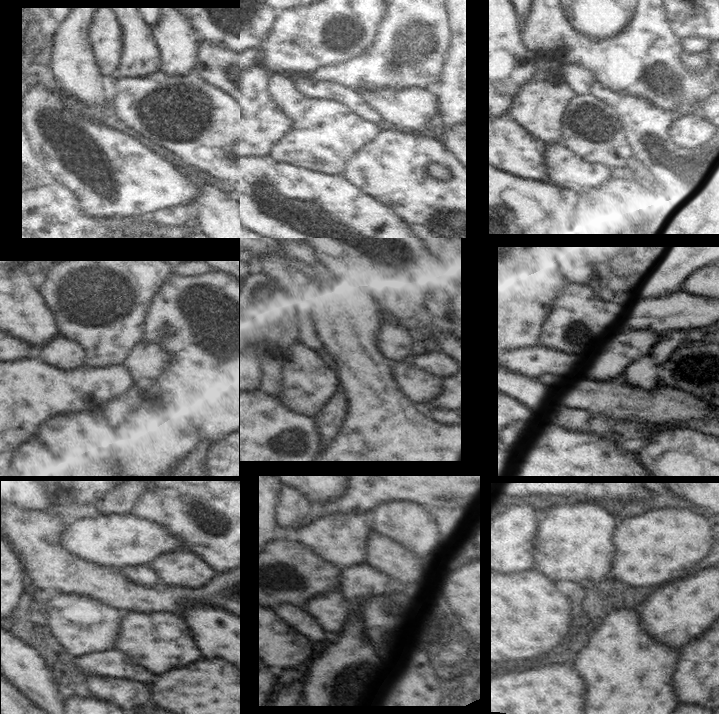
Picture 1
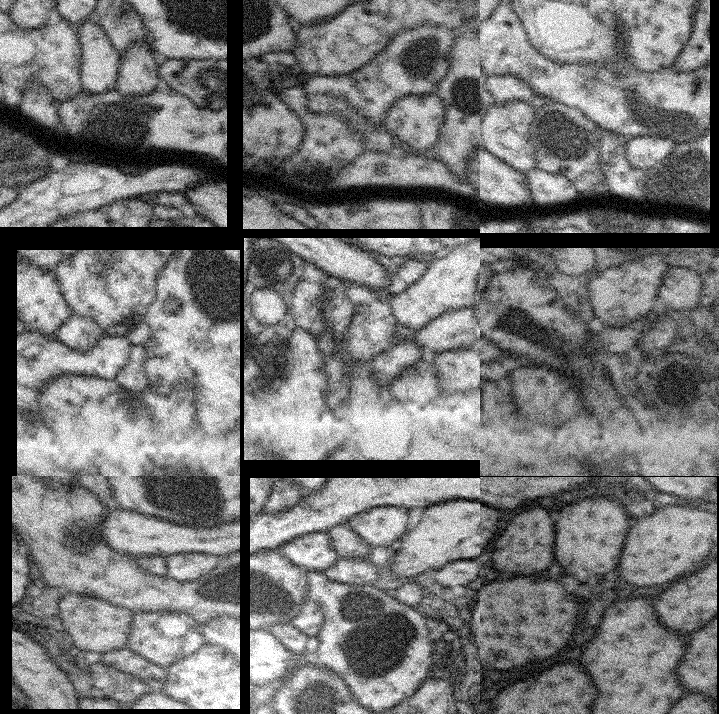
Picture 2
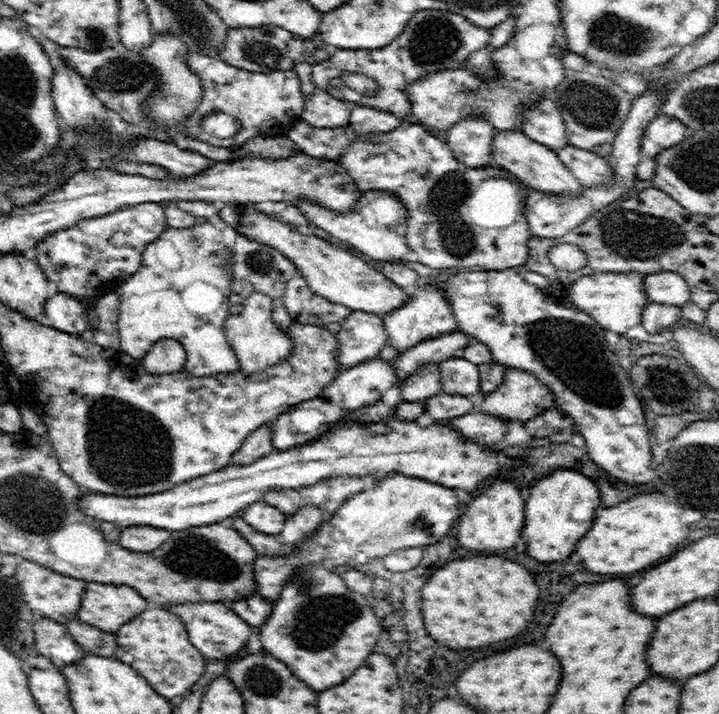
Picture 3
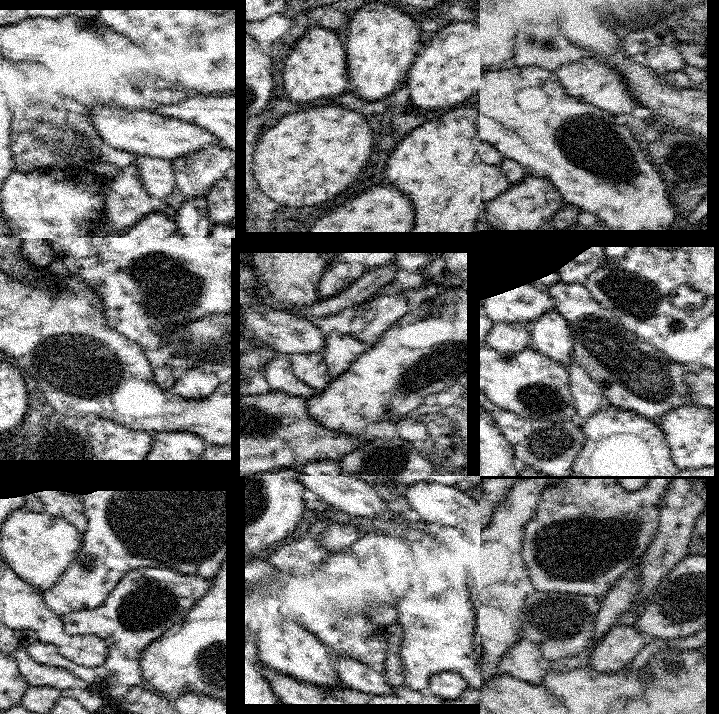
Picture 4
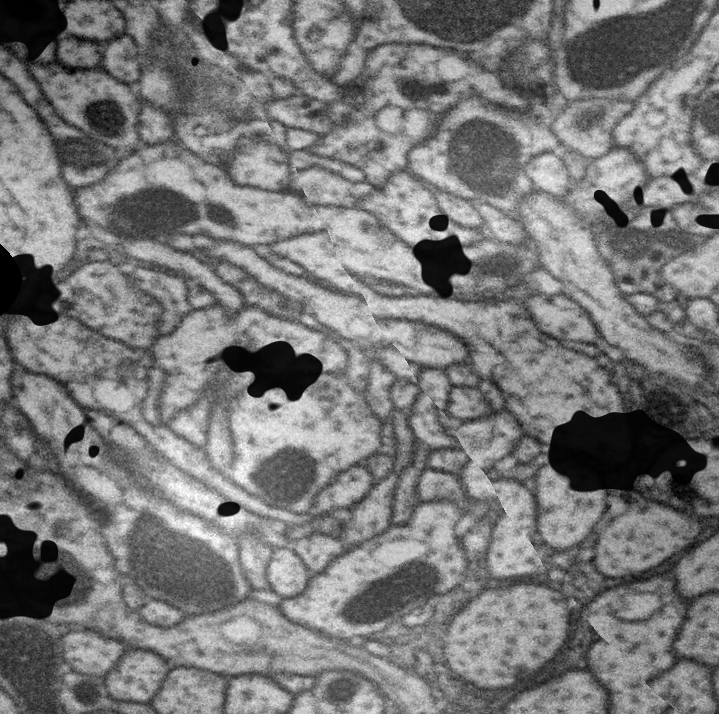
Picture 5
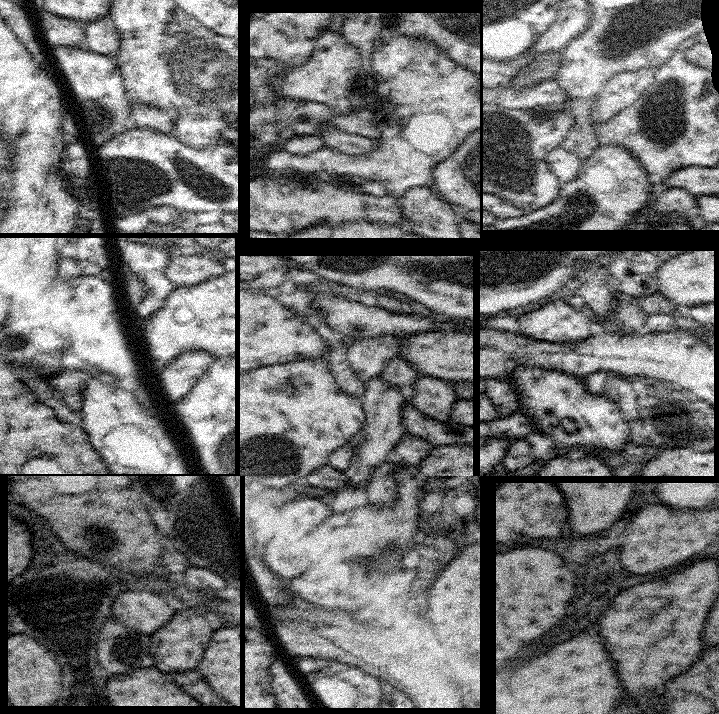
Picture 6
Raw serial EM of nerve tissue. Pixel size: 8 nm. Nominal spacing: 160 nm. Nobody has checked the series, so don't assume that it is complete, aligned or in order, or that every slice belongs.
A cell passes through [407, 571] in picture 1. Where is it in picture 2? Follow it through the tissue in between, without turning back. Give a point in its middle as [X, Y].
[348, 544]

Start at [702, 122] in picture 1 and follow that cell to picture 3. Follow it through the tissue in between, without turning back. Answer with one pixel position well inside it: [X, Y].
[663, 133]

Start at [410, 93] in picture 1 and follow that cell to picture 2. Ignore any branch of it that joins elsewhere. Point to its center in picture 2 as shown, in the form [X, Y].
[419, 121]

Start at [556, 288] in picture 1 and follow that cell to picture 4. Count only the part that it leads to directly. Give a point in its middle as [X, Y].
[195, 174]

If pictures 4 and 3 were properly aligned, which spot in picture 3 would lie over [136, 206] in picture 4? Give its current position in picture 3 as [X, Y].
[349, 366]

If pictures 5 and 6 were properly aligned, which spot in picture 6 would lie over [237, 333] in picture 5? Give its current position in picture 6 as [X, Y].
[208, 304]

